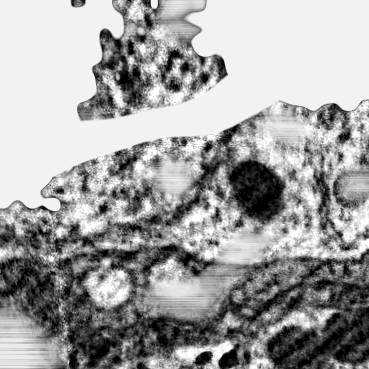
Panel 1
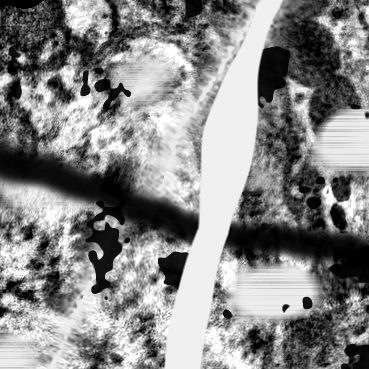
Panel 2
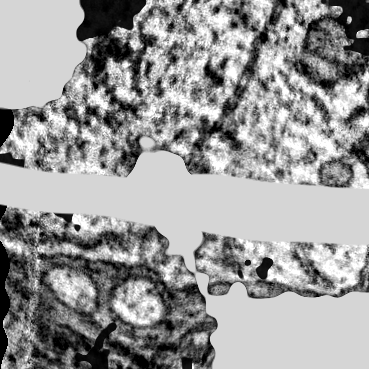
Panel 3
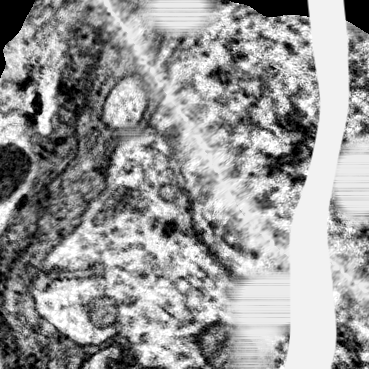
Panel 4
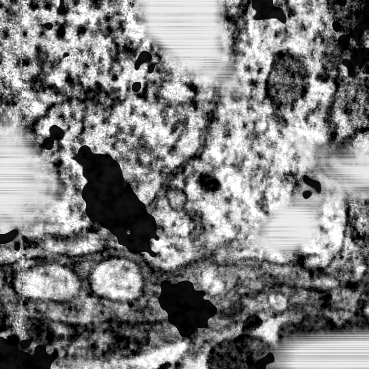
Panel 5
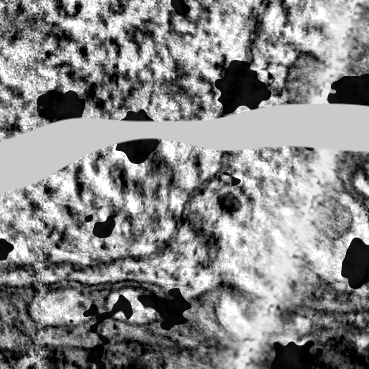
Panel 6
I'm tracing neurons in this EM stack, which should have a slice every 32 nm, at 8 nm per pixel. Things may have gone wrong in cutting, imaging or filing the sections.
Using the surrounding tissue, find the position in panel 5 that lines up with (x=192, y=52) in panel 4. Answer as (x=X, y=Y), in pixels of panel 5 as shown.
(x=46, y=223)

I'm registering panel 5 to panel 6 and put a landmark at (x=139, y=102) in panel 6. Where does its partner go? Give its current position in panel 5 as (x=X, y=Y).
(x=121, y=111)

